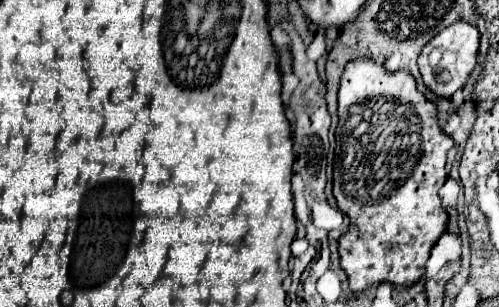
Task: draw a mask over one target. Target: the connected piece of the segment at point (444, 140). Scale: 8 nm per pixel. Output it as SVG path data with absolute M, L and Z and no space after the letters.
M354 59L346 65L342 81L340 81L340 91L338 91L338 129L336 129L336 157L334 157L334 197L342 213L350 219L348 231L340 235L338 239L338 253L340 253L340 267L348 273L350 279L350 289L352 291L364 291L374 283L392 283L392 285L414 285L420 281L420 277L426 271L426 261L430 257L430 249L446 229L448 215L442 209L440 201L440 187L446 183L446 159L448 151L454 147L454 141L440 129L438 117L436 117L436 105L426 101L424 95L416 89L416 81L408 71L396 71L396 73L386 73L382 63L370 61L370 59Z

